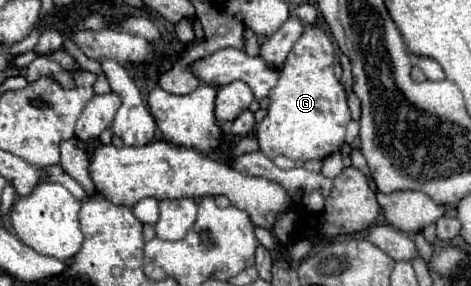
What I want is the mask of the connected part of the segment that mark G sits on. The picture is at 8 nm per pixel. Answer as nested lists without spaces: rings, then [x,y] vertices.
[[[305,26],[305,34],[295,42],[283,64],[277,86],[269,92],[269,112],[257,126],[259,150],[269,156],[287,156],[291,160],[323,160],[345,142],[345,128],[351,120],[341,82],[333,74],[336,55],[330,35]]]

